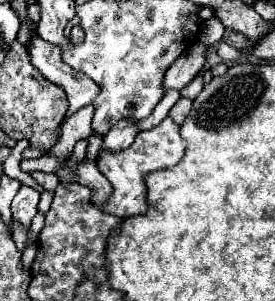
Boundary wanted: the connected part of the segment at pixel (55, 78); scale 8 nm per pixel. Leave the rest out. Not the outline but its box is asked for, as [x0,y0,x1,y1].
[27,37,99,119]

